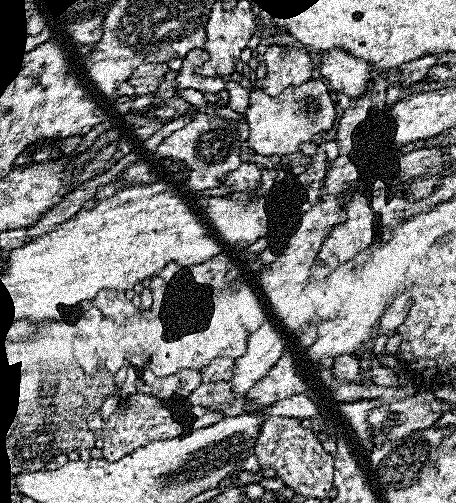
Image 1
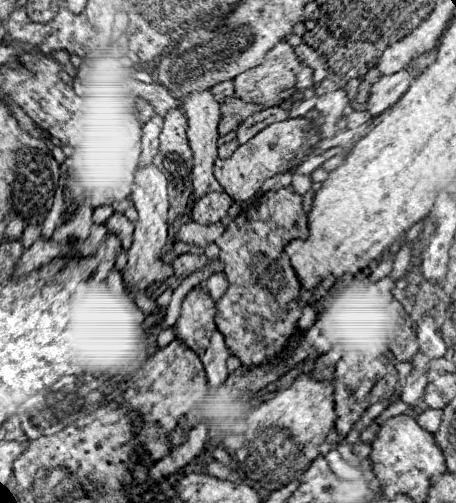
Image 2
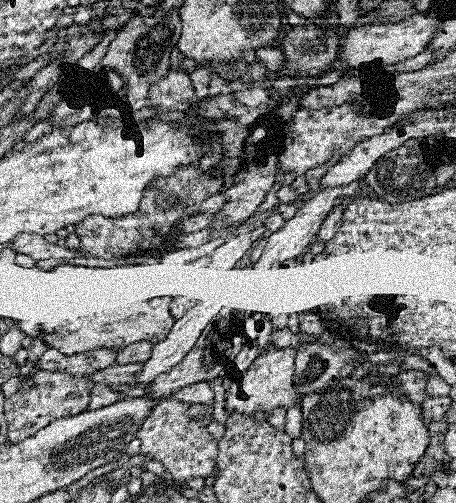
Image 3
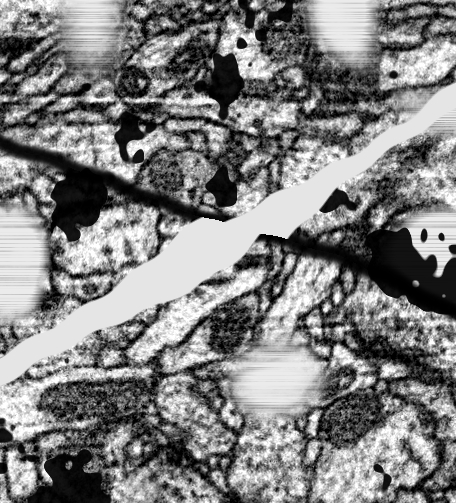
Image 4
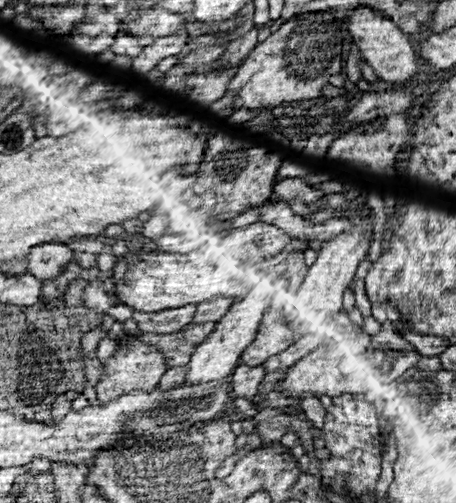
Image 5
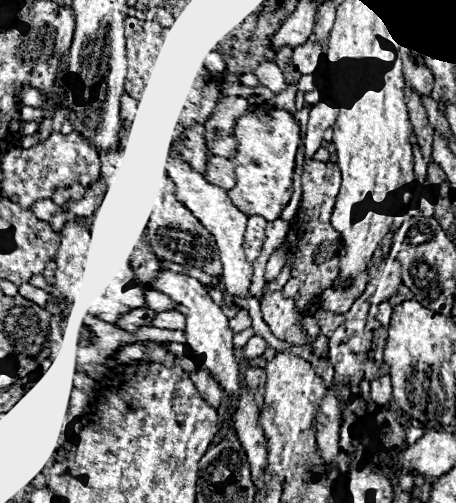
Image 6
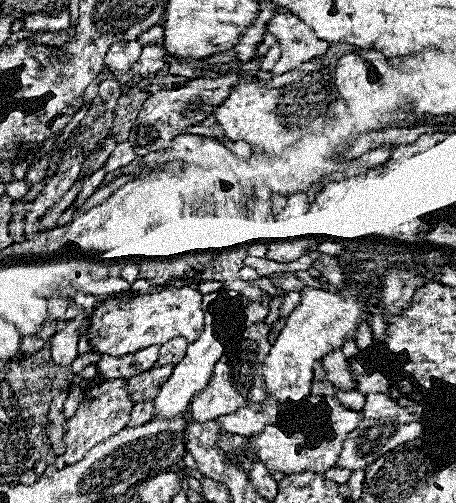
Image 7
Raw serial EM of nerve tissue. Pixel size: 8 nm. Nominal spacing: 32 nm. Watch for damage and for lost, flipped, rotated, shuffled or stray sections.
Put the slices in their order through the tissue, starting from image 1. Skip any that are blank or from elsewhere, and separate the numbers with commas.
1, 3, 6, 4, 7, 2, 5

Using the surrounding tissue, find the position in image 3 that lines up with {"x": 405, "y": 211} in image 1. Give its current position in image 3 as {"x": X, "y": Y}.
{"x": 354, "y": 132}

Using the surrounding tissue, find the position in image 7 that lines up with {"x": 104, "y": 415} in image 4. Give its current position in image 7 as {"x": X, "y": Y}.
{"x": 141, "y": 473}

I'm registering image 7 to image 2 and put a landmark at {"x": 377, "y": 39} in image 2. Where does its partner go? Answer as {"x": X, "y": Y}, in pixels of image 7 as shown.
{"x": 1, "y": 380}

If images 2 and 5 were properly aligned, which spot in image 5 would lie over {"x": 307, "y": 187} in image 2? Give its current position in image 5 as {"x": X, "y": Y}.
{"x": 150, "y": 222}

